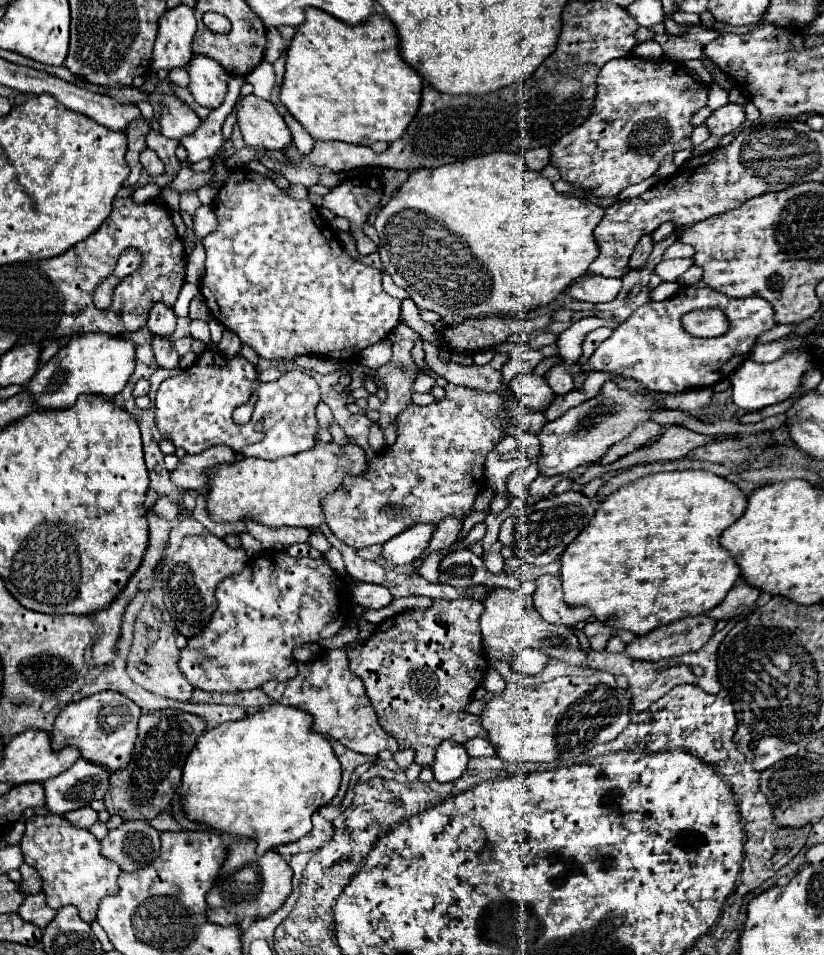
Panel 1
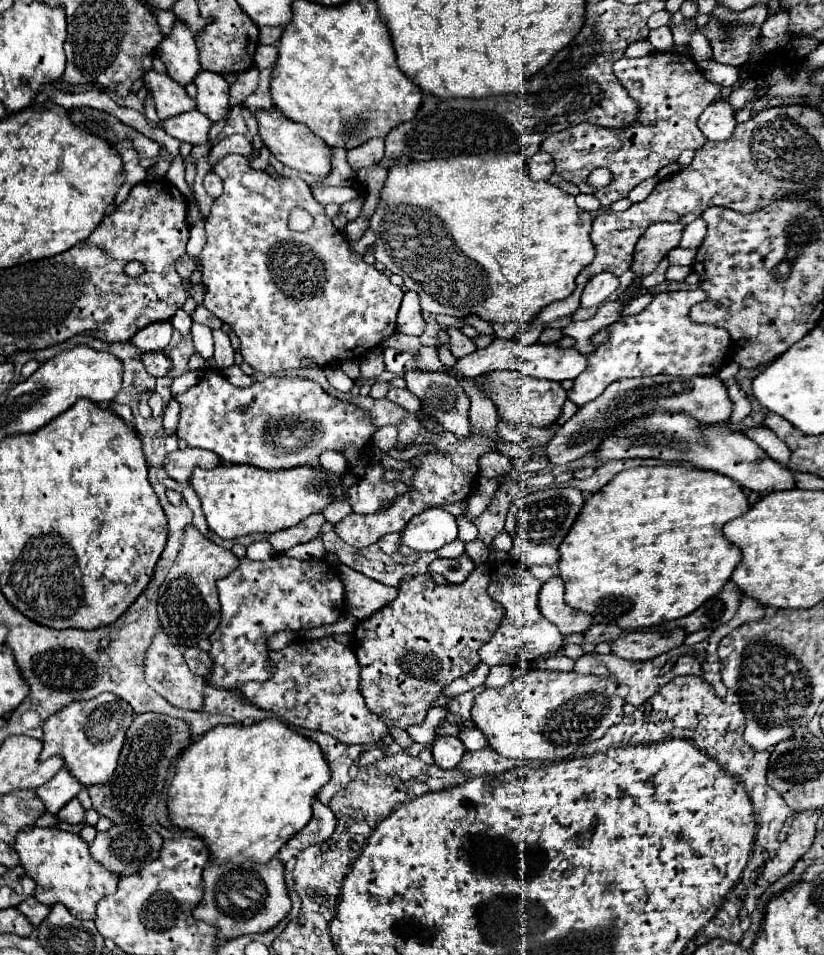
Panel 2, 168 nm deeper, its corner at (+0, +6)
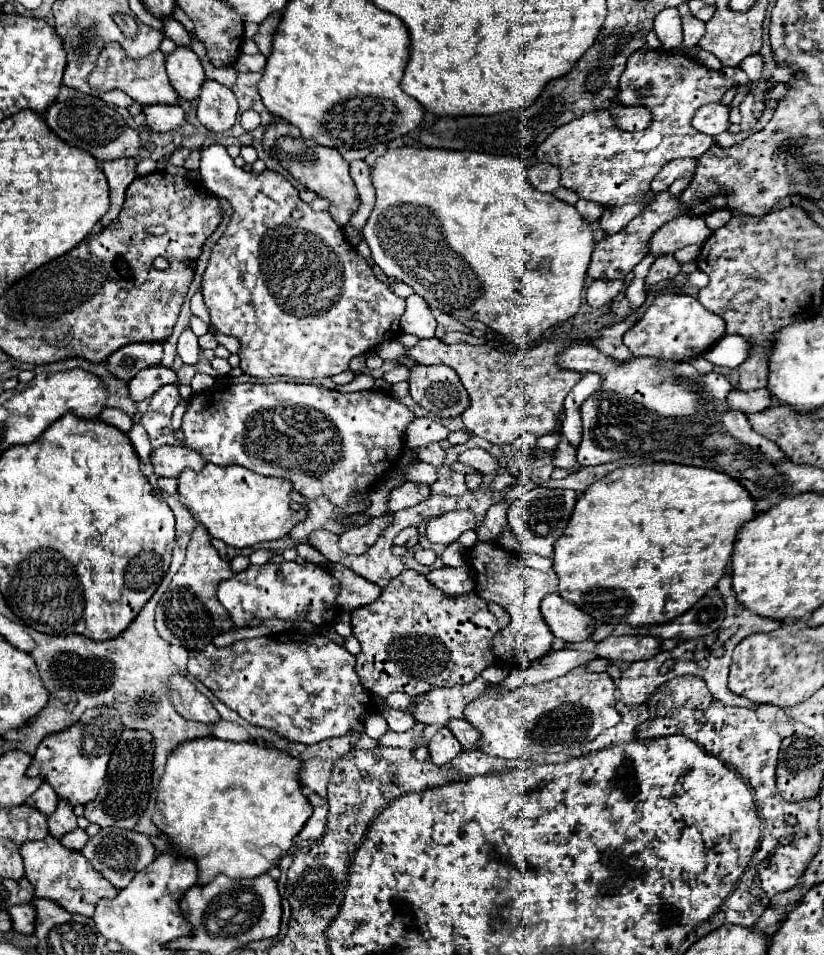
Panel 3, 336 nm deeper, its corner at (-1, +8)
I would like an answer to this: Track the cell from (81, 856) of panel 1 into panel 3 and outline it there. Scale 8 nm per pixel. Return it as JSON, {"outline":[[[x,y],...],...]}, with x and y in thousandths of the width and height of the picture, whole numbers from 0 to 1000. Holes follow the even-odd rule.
{"outline":[[[63,875],[49,882],[27,884],[24,894],[29,901],[32,919],[44,932],[44,940],[58,940],[63,945],[70,945],[70,949],[83,955],[112,959],[121,940],[138,940],[143,936],[143,932],[133,924],[129,924],[129,919],[121,917],[121,913],[117,913],[97,892],[75,888],[75,884]]]}

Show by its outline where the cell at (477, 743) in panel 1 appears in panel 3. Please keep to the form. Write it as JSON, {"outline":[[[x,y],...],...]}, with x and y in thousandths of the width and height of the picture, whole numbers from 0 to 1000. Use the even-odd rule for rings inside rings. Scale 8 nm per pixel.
{"outline":[[[549,752],[544,756],[544,762],[549,764],[549,769],[556,773],[556,777],[563,781],[563,785],[575,785],[580,775],[583,775],[583,766],[568,758],[566,754],[556,754],[556,752]]]}

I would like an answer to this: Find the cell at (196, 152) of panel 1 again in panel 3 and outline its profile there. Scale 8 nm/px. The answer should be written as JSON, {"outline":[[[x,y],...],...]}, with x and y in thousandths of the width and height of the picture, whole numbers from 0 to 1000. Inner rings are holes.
{"outline":[[[182,109],[172,113],[177,132],[187,138],[206,138],[223,130],[223,113],[211,109]]]}

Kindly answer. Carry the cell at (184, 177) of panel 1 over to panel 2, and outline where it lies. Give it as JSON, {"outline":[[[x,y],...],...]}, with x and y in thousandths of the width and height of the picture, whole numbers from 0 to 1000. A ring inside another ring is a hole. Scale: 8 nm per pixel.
{"outline":[[[290,140],[278,142],[273,147],[266,147],[263,151],[258,151],[258,155],[254,159],[254,174],[258,176],[266,170],[266,165],[271,165],[275,159],[302,163],[305,161],[305,149],[297,142],[290,142]]]}

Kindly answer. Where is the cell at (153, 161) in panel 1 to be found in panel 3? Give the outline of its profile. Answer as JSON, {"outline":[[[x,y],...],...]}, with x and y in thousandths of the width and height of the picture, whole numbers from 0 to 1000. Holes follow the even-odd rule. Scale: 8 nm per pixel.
{"outline":[[[104,98],[66,107],[56,117],[56,130],[78,149],[97,157],[104,157],[121,170],[143,168],[148,163],[165,163],[172,153],[167,138],[160,136],[136,111],[129,111],[124,105]]]}

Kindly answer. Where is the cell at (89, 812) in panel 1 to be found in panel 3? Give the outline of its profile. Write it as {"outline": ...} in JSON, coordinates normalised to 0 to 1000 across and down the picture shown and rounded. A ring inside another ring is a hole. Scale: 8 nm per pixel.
{"outline":[[[73,838],[68,850],[58,854],[61,875],[66,875],[68,880],[73,880],[78,875],[78,871],[87,871],[90,867],[92,867],[90,848],[87,848],[87,844],[80,838]]]}

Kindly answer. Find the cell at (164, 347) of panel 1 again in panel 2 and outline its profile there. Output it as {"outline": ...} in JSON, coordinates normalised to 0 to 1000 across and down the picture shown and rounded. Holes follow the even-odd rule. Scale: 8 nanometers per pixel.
{"outline":[[[200,369],[174,371],[174,373],[176,375],[171,375],[171,377],[174,377],[178,390],[186,392],[186,394],[203,394],[203,390],[210,385],[210,377]]]}

